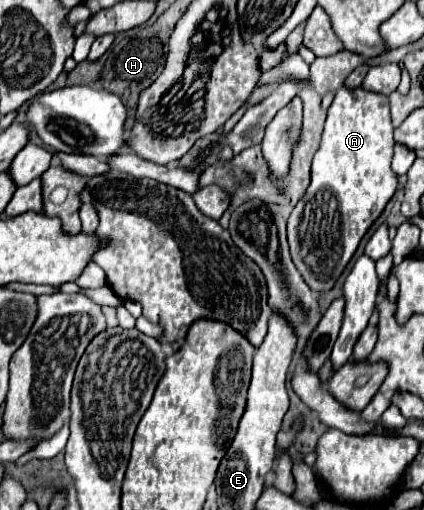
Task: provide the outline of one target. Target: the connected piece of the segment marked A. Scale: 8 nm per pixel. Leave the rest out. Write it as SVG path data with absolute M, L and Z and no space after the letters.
M342 86L336 92L332 106L328 108L328 118L324 124L320 148L314 154L312 162L312 180L306 188L300 202L294 206L288 218L288 244L292 260L302 274L304 282L314 292L328 292L344 272L346 264L354 256L360 240L368 232L368 228L378 220L382 210L386 208L388 200L394 196L398 188L398 176L390 168L392 154L394 154L394 128L390 124L390 110L388 98L378 94L368 94L362 88L346 90Z

